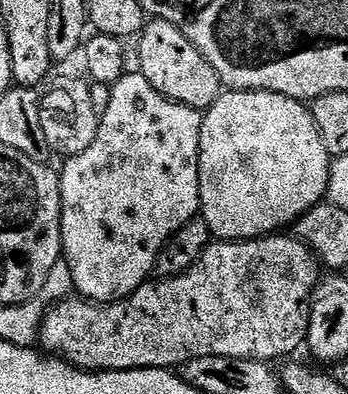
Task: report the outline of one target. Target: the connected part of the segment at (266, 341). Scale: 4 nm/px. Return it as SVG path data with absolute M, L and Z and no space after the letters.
M273 233L265 235L263 239L246 239L243 241L212 241L202 253L199 261L189 271L183 271L172 279L149 281L136 290L128 298L107 305L91 302L83 297L69 297L48 308L44 322L40 324L39 346L49 356L63 359L79 367L82 371L137 371L147 367L161 369L180 369L184 364L194 361L198 357L230 357L231 359L259 359L273 361L283 355L292 355L296 347L292 343L300 343L305 338L308 327L309 306L312 302L312 292L322 278L322 267L312 251L304 243L288 233Z

